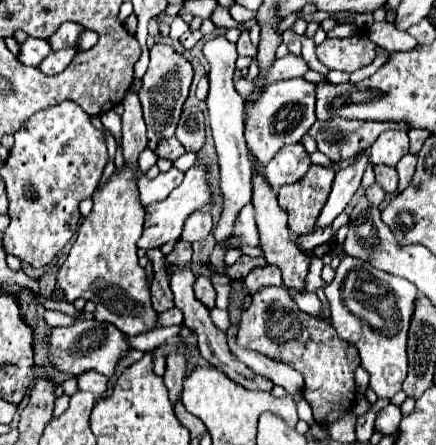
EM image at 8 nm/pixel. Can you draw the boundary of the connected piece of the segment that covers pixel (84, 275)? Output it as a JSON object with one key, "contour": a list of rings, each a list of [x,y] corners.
{"contour":[[[125,166],[121,174],[113,174],[103,188],[95,190],[93,210],[83,218],[81,228],[77,230],[77,240],[57,274],[57,284],[67,302],[75,302],[77,298],[93,300],[97,304],[95,318],[115,324],[127,336],[155,330],[159,322],[159,314],[151,304],[147,272],[139,266],[137,258],[137,242],[143,232],[143,222],[145,208],[139,204],[133,172]]]}

